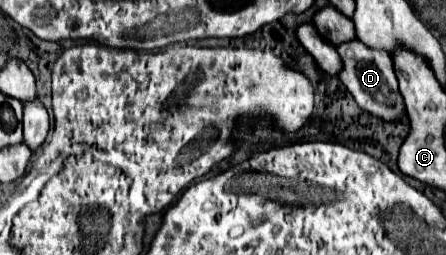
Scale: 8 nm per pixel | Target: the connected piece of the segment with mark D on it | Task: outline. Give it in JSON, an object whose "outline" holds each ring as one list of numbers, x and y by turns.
{"outline":[[359,39,337,45,335,51,339,53,343,63,343,69,339,71,339,79,353,95,357,105,385,121,395,121,397,115,403,111,403,97,397,89,397,77,393,73,393,61,389,53,385,49,371,49,369,45,363,45,363,41]]}

